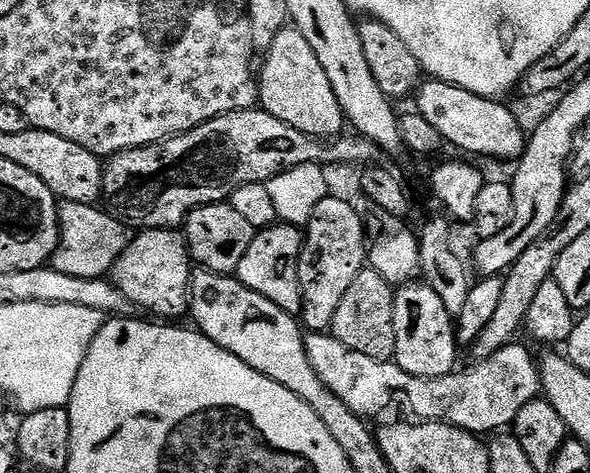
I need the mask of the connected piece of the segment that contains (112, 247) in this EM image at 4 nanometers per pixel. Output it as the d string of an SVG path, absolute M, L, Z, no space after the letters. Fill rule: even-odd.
M62 201L58 207L58 223L58 246L54 248L48 265L62 275L75 276L76 279L105 278L113 270L115 259L128 244L127 226L97 204Z

